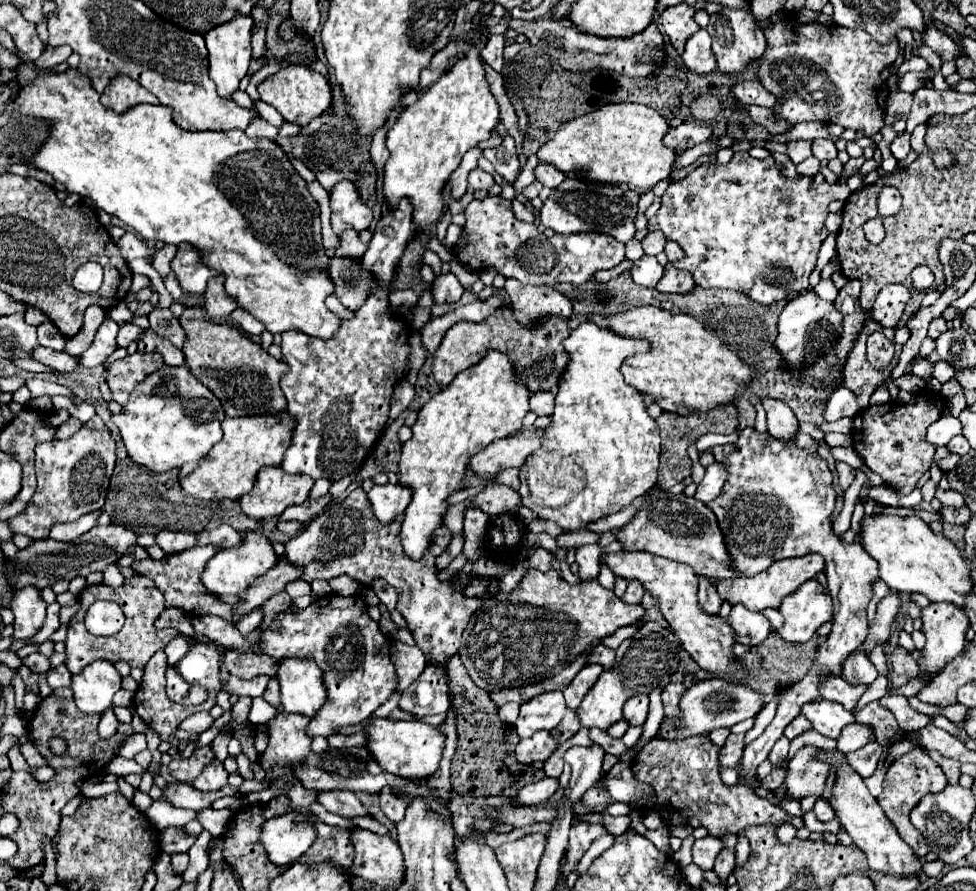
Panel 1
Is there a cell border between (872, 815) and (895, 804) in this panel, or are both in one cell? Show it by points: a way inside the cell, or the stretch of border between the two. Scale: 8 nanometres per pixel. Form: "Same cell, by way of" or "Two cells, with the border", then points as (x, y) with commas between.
Two cells, with the border (877, 798), (882, 811), (884, 811), (891, 824), (898, 830), (898, 835), (920, 858)

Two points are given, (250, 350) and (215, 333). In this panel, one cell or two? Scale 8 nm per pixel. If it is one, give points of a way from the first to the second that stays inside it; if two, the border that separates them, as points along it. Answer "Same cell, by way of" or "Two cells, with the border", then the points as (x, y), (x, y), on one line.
Same cell, by way of (249, 349), (229, 346)

